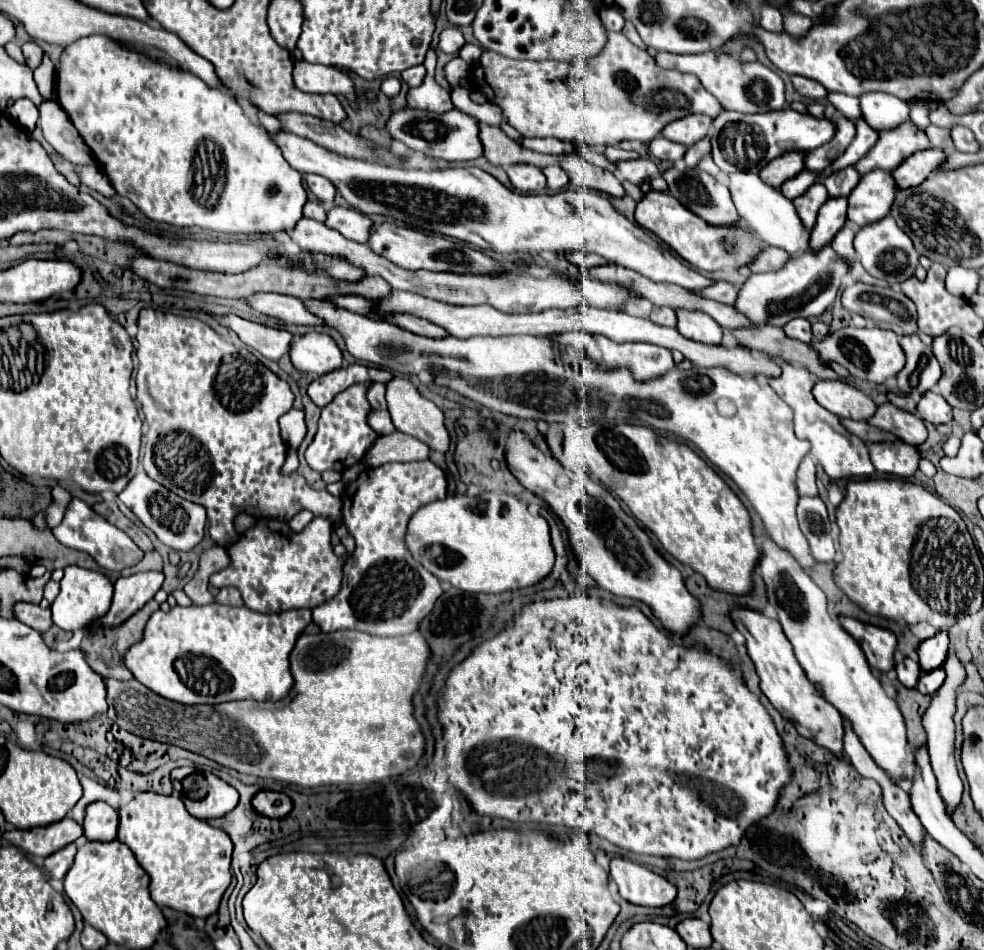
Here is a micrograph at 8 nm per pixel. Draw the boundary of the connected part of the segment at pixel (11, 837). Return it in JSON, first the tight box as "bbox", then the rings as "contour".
{"bbox":[4,817,84,857],"contour":[[[66,817],[62,821],[56,821],[48,827],[34,827],[34,829],[14,829],[4,835],[6,841],[20,847],[28,855],[48,857],[56,853],[58,849],[74,843],[78,837],[82,837],[84,829],[74,819]]]}

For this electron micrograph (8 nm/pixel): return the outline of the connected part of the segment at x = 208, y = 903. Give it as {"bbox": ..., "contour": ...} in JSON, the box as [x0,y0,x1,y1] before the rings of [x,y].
{"bbox":[118,793,232,917],"contour":[[[138,793],[128,805],[120,807],[118,813],[120,813],[118,839],[134,851],[138,863],[150,875],[150,895],[154,903],[160,907],[162,905],[172,907],[192,917],[214,915],[232,879],[230,877],[230,859],[232,859],[230,837],[224,831],[210,827],[206,821],[192,817],[180,799],[158,795],[158,793]]]}

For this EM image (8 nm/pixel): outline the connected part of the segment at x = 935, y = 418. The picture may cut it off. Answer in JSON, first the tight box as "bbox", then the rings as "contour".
{"bbox":[918,391,952,425],"contour":[[[926,391],[918,403],[918,415],[924,421],[930,421],[934,425],[950,423],[952,421],[952,407],[942,399],[942,395],[934,391]]]}

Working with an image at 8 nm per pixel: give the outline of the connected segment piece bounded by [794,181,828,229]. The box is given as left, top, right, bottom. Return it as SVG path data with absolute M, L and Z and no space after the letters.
M820 181L814 183L804 195L800 195L800 197L794 199L794 207L796 207L796 211L798 211L798 215L800 215L800 219L802 219L802 223L804 223L806 229L814 227L818 209L822 207L822 203L826 199L828 199L828 191L826 191L826 187Z

